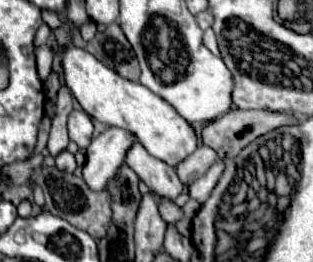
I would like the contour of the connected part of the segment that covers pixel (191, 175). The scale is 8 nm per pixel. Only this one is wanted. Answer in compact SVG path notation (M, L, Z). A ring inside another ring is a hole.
M202 143L198 145L198 149L188 157L184 159L176 171L178 171L178 177L184 185L190 185L192 181L196 181L200 175L204 175L210 165L216 161L216 151L212 151L212 147L204 147Z

